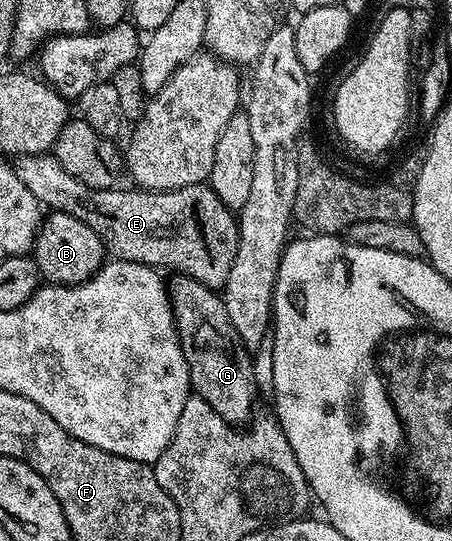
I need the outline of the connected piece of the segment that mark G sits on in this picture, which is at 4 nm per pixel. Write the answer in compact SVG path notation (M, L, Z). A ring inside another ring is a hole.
M173 275L170 278L167 281L169 302L183 359L187 359L192 392L211 403L214 411L230 425L240 426L248 422L254 416L257 377L253 374L253 361L249 358L252 357L251 351L243 339L239 339L239 331L235 331L231 324L231 315L227 315L224 296L218 290L208 289L194 277Z

